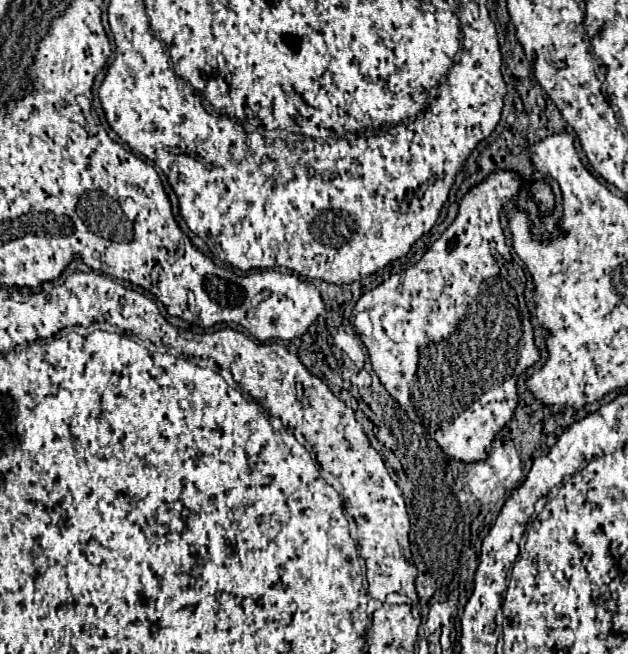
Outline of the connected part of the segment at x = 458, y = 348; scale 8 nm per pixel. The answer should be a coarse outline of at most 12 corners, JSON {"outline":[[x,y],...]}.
{"outline":[[494,170],[360,334],[406,416],[488,458],[540,360]]}

